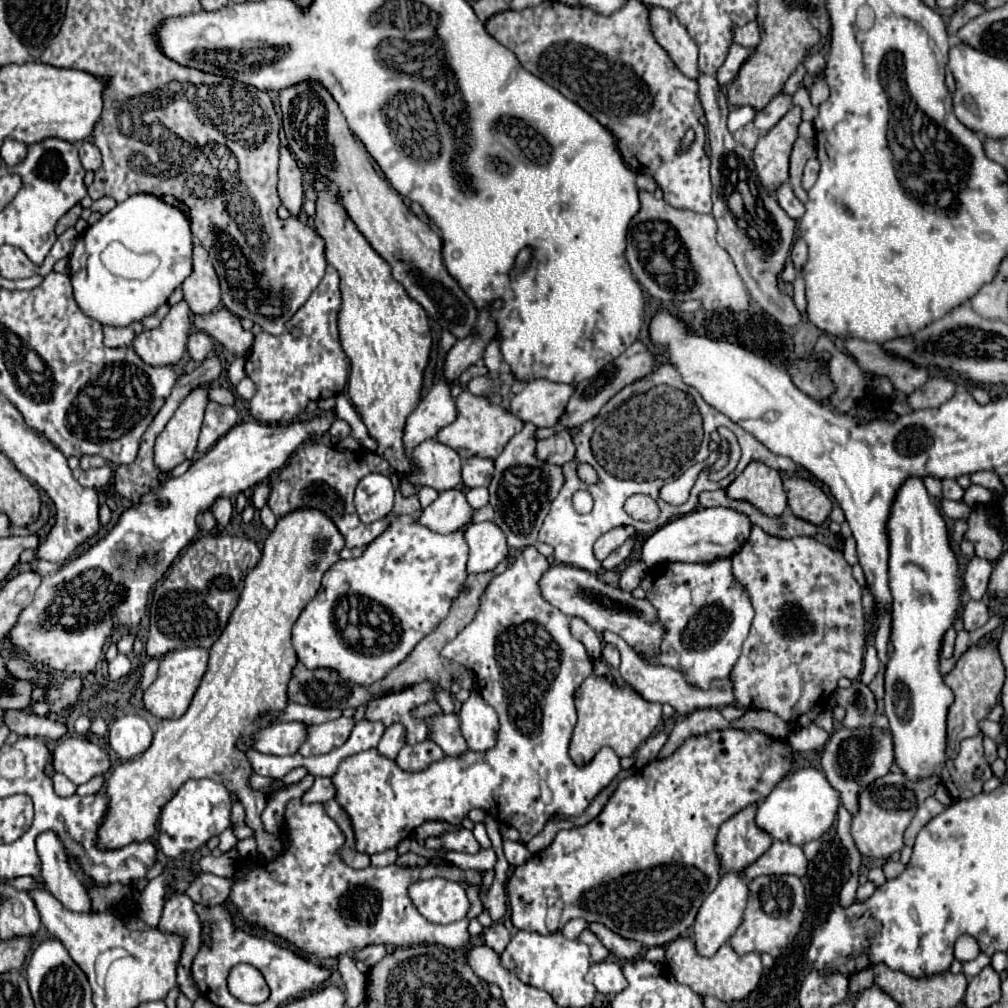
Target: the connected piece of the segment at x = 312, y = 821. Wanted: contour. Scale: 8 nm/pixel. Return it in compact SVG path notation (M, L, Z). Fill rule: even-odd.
M300 798L286 804L282 836L288 840L288 848L278 858L272 862L244 862L244 876L232 882L228 902L234 908L234 916L244 920L250 928L260 926L294 944L306 956L316 956L320 960L356 952L370 944L390 944L396 948L416 944L440 944L448 950L470 948L468 924L472 918L478 918L482 910L480 870L462 870L454 864L435 867L430 863L422 868L390 864L384 868L368 866L354 870L340 858L344 834L338 824L326 814L322 804L304 804ZM436 876L474 878L474 884L466 888L471 907L464 920L454 924L432 924L412 904L408 896L409 885Z

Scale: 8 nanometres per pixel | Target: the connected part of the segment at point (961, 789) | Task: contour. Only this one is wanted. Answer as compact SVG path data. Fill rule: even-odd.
M964 740L958 756L952 762L946 762L942 770L942 782L952 794L954 800L968 800L982 792L982 784L992 778L992 770L984 760L982 746L970 746L970 740ZM976 770L982 770L980 778L974 778Z

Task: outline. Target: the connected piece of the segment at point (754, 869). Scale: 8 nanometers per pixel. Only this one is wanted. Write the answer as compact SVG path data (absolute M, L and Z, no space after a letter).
M774 840L772 846L768 848L768 852L764 852L756 862L746 866L742 870L742 874L750 880L758 878L758 876L770 876L770 874L802 876L802 872L806 872L806 864L808 864L808 860L800 846Z

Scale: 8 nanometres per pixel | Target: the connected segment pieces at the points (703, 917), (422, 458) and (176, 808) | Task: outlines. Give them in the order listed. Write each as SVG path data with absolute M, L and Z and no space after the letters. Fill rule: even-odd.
M726 872L714 892L704 900L704 904L698 910L696 922L694 922L694 942L698 948L698 954L712 956L716 950L736 932L736 928L742 924L742 914L748 902L748 884L742 880L736 872Z
M426 440L412 450L412 462L418 470L406 474L414 486L432 486L438 492L460 484L460 456L450 446L438 440Z
M188 780L176 796L162 808L158 846L166 858L176 858L186 850L198 850L212 836L220 836L230 826L232 798L224 784L214 780Z

